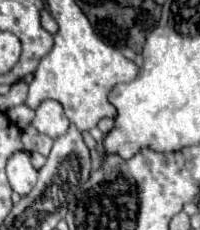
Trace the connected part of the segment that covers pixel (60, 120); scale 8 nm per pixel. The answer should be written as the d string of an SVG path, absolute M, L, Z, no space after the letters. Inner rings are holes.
M47 100L47 102L41 102L39 108L35 110L33 126L41 134L57 138L57 136L61 136L61 134L67 132L69 122L67 122L67 116L63 114L63 106L59 106L59 102Z

